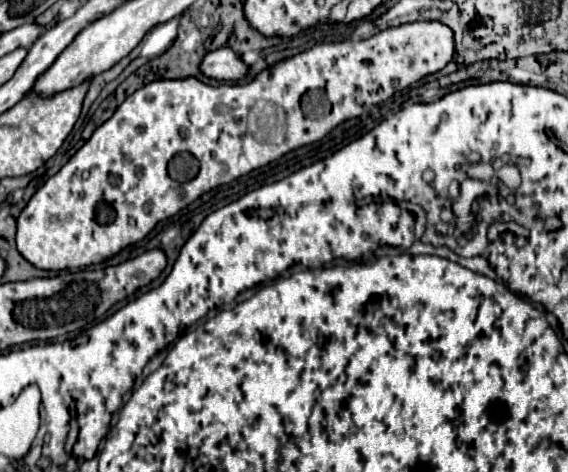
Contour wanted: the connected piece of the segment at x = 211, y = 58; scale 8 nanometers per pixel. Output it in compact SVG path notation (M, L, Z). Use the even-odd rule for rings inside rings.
M224 47L206 53L204 59L200 61L200 71L202 75L216 81L232 81L232 79L242 79L248 67L240 61L240 57L232 49Z

